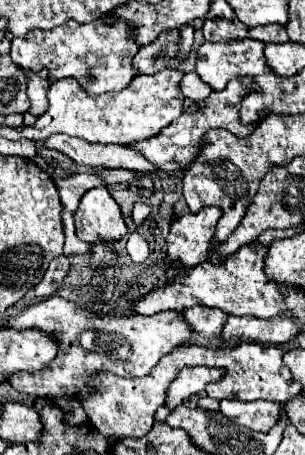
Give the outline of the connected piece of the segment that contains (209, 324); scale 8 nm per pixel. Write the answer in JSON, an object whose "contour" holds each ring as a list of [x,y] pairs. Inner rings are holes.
{"contour":[[[192,306],[182,310],[182,314],[190,324],[190,328],[206,338],[218,336],[218,330],[222,330],[222,322],[226,320],[226,314],[222,310],[206,306]]]}

